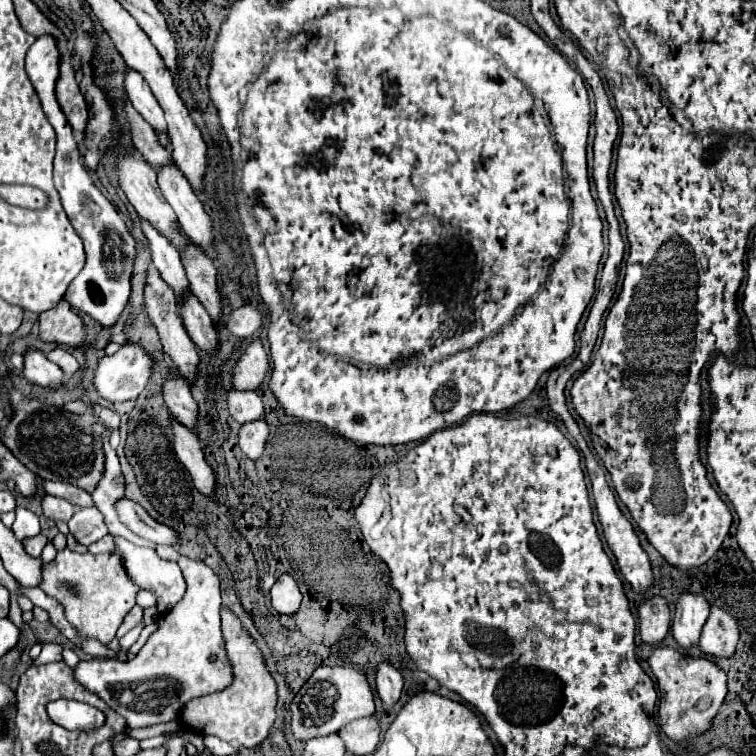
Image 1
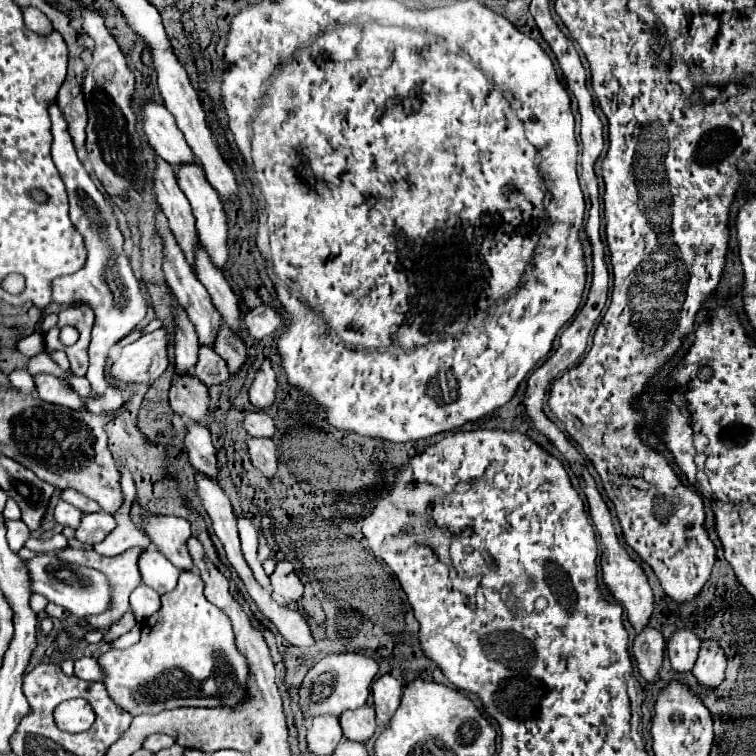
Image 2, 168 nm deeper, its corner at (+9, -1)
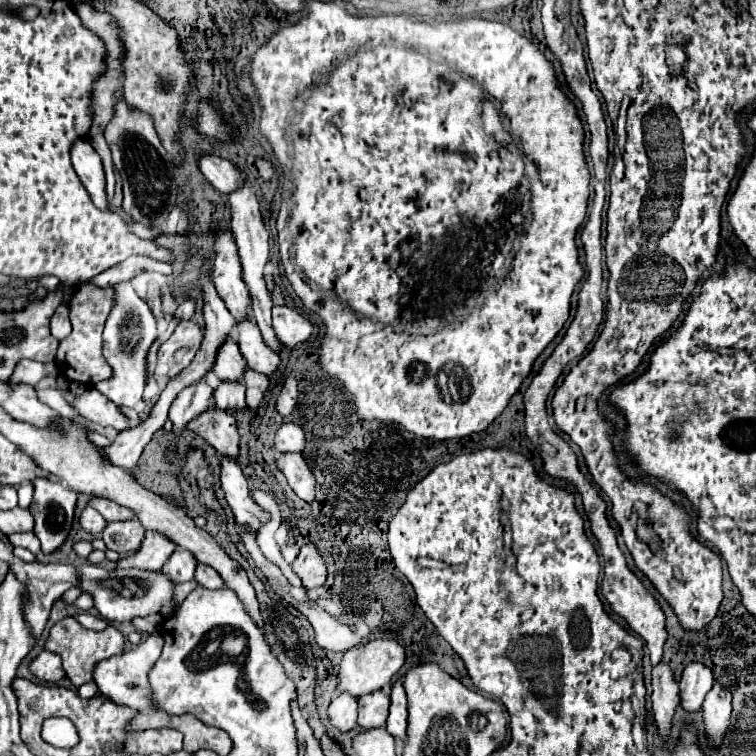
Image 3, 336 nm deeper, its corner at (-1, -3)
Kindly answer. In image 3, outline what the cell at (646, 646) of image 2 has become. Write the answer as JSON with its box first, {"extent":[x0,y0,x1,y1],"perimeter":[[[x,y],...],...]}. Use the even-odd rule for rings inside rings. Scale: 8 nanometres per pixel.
{"extent":[652,662,680,738],"perimeter":[[[660,662],[652,670],[652,708],[660,728],[660,738],[668,738],[670,720],[674,716],[676,706],[680,704],[678,682],[674,680],[672,668],[666,662]]]}

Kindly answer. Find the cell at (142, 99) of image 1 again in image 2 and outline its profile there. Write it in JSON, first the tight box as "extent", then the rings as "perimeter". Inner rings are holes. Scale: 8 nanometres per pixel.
{"extent":[142,104,200,168],"perimeter":[[[162,104],[144,106],[142,128],[156,154],[174,168],[184,164],[200,164],[200,160],[196,160],[194,152],[186,144],[180,128],[176,126],[174,116]]]}

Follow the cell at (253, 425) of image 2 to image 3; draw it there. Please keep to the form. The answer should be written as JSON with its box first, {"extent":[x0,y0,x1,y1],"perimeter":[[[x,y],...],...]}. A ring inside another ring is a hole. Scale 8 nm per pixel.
{"extent":[274,422,304,452],"perimeter":[[[286,422],[276,430],[274,446],[278,452],[302,452],[304,450],[304,432],[300,426]]]}

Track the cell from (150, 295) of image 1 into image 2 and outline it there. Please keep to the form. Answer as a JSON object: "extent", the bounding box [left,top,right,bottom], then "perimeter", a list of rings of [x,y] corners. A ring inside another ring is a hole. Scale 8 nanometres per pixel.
{"extent":[170,376,210,424],"perimeter":[[[178,376],[170,388],[170,408],[176,416],[208,424],[210,394],[194,376]]]}

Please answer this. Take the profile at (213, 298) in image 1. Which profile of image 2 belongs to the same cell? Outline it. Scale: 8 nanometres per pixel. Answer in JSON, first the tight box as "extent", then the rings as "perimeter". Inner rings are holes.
{"extent":[216,322,248,374],"perimeter":[[[222,322],[222,328],[220,328],[220,332],[218,332],[216,352],[224,358],[228,370],[230,370],[232,374],[238,374],[240,368],[244,366],[246,358],[248,358],[248,352],[246,352],[244,342],[234,336],[234,332],[226,326],[226,322]]]}

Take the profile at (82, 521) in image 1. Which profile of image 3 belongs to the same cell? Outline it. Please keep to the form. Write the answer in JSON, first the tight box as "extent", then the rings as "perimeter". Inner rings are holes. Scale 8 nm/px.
{"extent":[100,520,144,556],"perimeter":[[[138,520],[108,522],[100,536],[102,536],[106,548],[118,552],[120,556],[126,556],[126,554],[132,554],[134,550],[138,550],[138,546],[144,538],[144,530]]]}

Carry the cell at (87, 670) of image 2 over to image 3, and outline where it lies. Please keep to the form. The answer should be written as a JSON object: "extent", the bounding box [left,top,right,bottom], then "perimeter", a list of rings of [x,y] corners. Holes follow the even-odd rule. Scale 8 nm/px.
{"extent":[94,634,162,712],"perimeter":[[[150,634],[136,648],[132,648],[132,650],[128,650],[124,654],[118,654],[118,656],[112,656],[112,658],[106,658],[106,660],[98,662],[96,668],[94,668],[94,682],[96,682],[98,690],[106,698],[110,696],[114,702],[124,702],[126,706],[134,706],[138,712],[152,710],[150,702],[146,702],[146,694],[150,692],[146,674],[148,674],[150,666],[158,660],[160,652],[162,652],[162,636],[160,634]]]}

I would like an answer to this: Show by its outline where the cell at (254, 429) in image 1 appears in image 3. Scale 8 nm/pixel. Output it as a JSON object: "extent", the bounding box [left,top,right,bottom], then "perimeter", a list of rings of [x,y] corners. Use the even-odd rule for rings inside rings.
{"extent":[276,452,314,502],"perimeter":[[[288,452],[288,454],[282,454],[278,460],[276,460],[276,466],[278,470],[286,476],[290,488],[306,502],[312,502],[314,500],[314,474],[310,470],[310,466],[306,464],[304,456],[302,454],[296,454],[296,452]]]}

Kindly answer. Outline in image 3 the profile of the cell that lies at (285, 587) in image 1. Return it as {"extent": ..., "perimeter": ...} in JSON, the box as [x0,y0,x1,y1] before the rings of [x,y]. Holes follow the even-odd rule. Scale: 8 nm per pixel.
{"extent":[292,546,326,590],"perimeter":[[[314,546],[300,548],[300,554],[296,556],[292,570],[298,574],[306,590],[314,590],[326,582],[326,564]]]}

